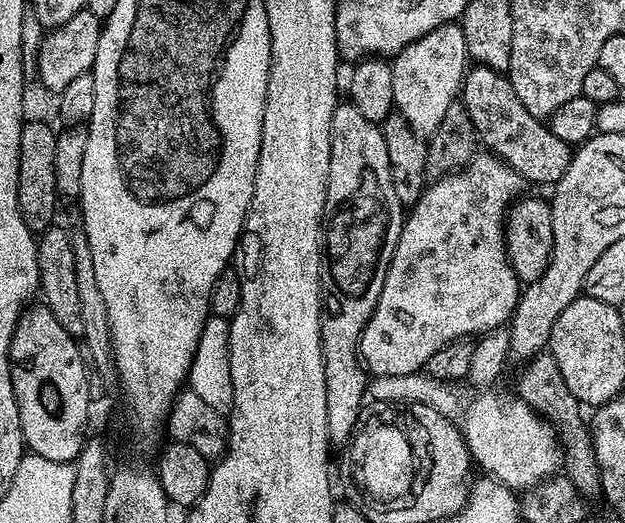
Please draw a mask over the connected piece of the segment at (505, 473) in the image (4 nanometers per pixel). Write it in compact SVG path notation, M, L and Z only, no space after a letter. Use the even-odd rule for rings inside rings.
M417 373L398 377L377 375L367 384L366 395L378 403L421 403L438 409L460 431L471 462L475 466L477 463L485 476L497 479L515 493L523 493L561 470L562 450L555 427L515 394L500 396L496 389L473 390L459 382L447 383L426 373Z

